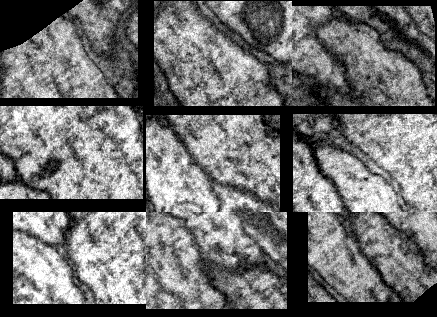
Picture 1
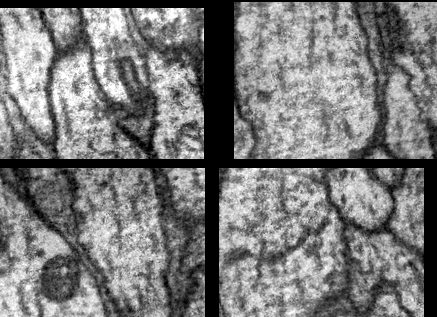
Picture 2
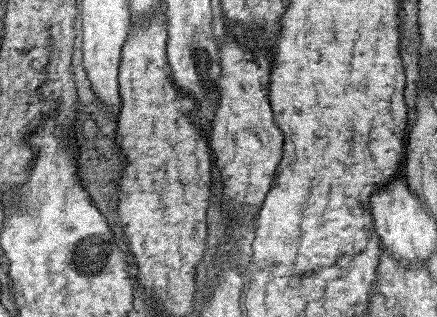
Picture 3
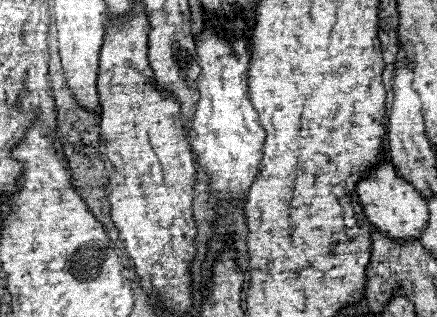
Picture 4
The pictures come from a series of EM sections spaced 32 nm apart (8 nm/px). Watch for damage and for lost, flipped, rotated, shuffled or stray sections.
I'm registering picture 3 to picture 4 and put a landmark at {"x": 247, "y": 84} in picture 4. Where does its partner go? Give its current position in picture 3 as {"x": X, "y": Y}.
{"x": 266, "y": 87}

